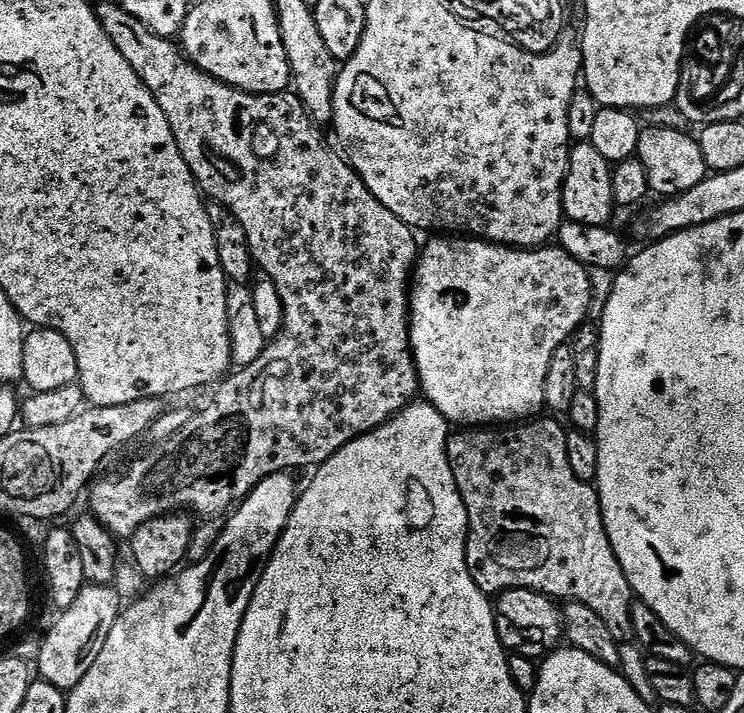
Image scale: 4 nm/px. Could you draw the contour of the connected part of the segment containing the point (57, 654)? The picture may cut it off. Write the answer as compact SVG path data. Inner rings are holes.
M106 584L85 586L72 605L57 615L60 617L44 636L44 645L40 648L39 679L61 690L76 688L78 682L86 678L90 666L94 666L98 654L102 654L102 646L106 646L106 638L110 638L110 630L114 630L114 622L118 622L121 611L122 601L115 587Z

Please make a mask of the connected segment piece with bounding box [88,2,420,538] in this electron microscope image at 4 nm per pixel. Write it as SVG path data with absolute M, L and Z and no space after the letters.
M112 2L112 4L104 4L98 8L98 17L100 19L100 25L106 30L106 34L110 38L110 42L114 42L114 46L118 48L118 54L122 54L122 58L126 58L126 62L130 62L130 66L134 70L134 74L138 74L138 78L146 85L150 90L150 94L158 102L158 106L162 106L162 114L166 114L166 118L170 122L170 130L174 134L174 138L178 142L178 150L182 150L182 158L186 158L186 166L190 166L192 171L192 177L195 178L196 183L200 185L200 191L209 201L215 202L217 205L224 207L234 218L241 224L242 230L245 231L245 236L248 239L249 250L253 258L255 267L259 269L263 275L268 276L274 282L274 286L278 290L278 294L282 298L282 306L284 307L284 325L280 328L280 333L277 336L271 337L270 343L265 348L264 352L258 358L256 364L246 365L239 370L233 371L231 375L227 377L216 388L216 396L209 402L206 407L199 409L193 415L190 422L186 422L186 426L182 426L182 430L178 430L178 434L174 434L168 440L159 441L155 446L149 450L145 456L140 456L132 465L128 468L128 473L125 476L120 476L117 480L100 480L97 479L95 483L91 485L90 493L92 497L89 498L88 504L90 507L91 515L95 516L97 520L100 520L104 527L117 538L130 538L138 530L138 526L142 526L146 522L150 522L154 518L159 516L166 516L175 513L177 510L187 510L189 513L200 516L220 516L223 517L225 513L229 511L233 506L239 505L240 501L245 496L249 496L253 490L255 490L260 483L266 478L270 478L274 474L279 472L288 472L293 470L292 468L309 468L309 470L315 470L320 467L321 464L326 463L331 456L338 454L338 450L342 450L342 446L346 446L350 442L354 442L360 436L364 436L368 432L373 432L378 426L382 426L387 420L391 420L393 416L402 411L406 405L413 403L417 399L420 392L420 379L416 376L416 364L412 360L412 354L410 351L410 345L408 343L408 321L410 319L410 309L408 306L408 297L410 295L410 277L413 275L414 269L418 263L418 244L416 248L416 236L417 233L413 229L409 228L406 222L402 222L402 218L398 218L394 214L390 214L390 210L386 210L386 206L382 206L382 202L378 202L378 198L374 198L374 194L370 194L370 190L362 182L362 178L357 172L352 171L352 165L348 163L347 159L339 158L336 160L334 153L328 149L326 141L320 137L321 129L317 125L313 124L310 117L308 117L308 111L304 109L304 104L299 100L296 95L291 91L286 92L274 92L270 96L261 96L255 92L244 92L241 88L231 88L228 84L224 84L220 80L216 80L210 74L206 74L201 70L197 64L193 64L187 56L184 55L181 45L173 42L167 36L159 36L154 34L146 27L142 22L138 22L138 18L134 18L130 13L121 8L119 3Z

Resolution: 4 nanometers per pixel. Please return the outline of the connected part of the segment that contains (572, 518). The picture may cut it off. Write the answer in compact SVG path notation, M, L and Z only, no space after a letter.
M532 418L527 422L517 423L515 426L505 427L503 430L460 430L457 434L449 435L448 460L452 464L452 473L456 479L456 485L460 491L460 497L464 500L466 514L468 515L468 541L466 542L466 562L474 582L481 590L489 594L499 594L506 588L529 588L540 592L543 596L555 598L560 602L571 602L590 606L598 618L610 630L610 634L618 642L631 641L632 635L632 605L634 593L614 550L610 546L610 538L606 534L606 526L600 509L600 494L589 481L580 480L570 470L570 462L566 458L568 449L568 432L556 420L540 420Z

